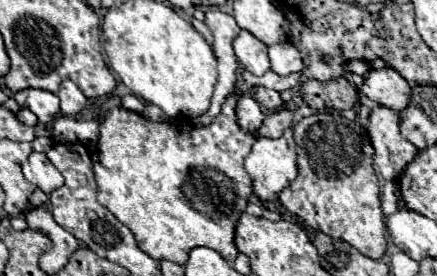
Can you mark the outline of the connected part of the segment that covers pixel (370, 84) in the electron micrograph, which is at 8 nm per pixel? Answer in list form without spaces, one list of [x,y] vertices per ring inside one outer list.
[[[381,68],[381,70],[369,70],[365,76],[365,82],[361,86],[361,94],[369,100],[391,108],[391,110],[405,110],[405,106],[411,100],[411,88],[407,80],[393,68]]]

